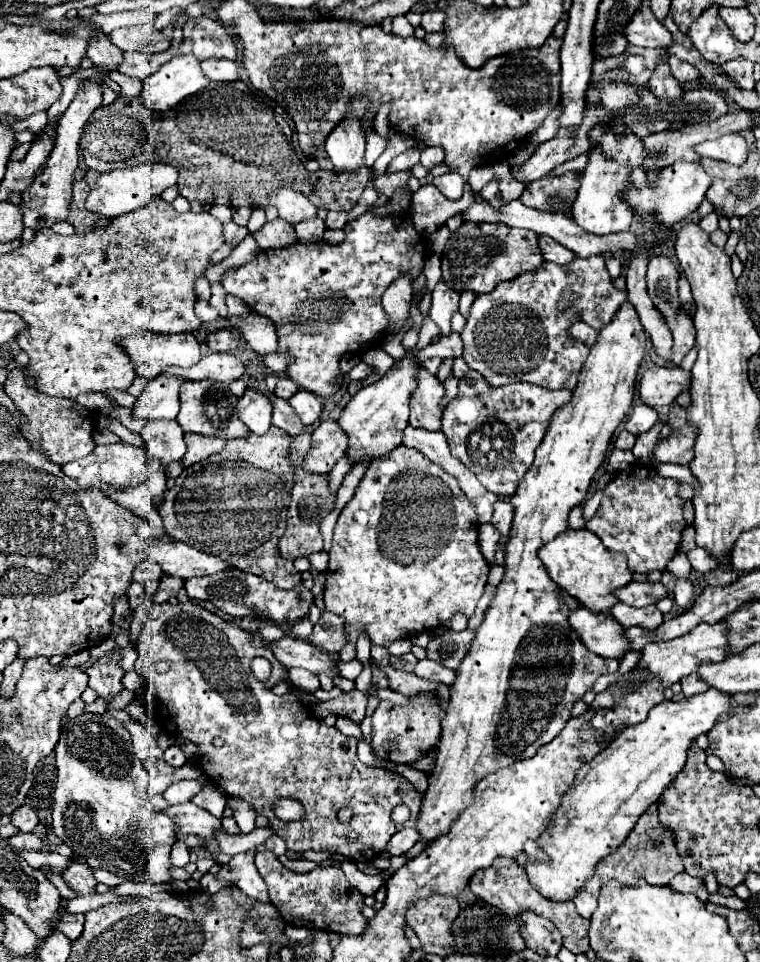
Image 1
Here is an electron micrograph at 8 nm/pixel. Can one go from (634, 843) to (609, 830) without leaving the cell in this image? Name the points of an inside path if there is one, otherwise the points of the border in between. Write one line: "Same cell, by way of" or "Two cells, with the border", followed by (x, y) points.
Two cells, with the border (595, 868), (598, 861), (605, 859), (610, 853), (618, 849), (624, 842), (624, 839), (628, 837), (630, 831), (634, 830), (640, 815), (650, 807)

